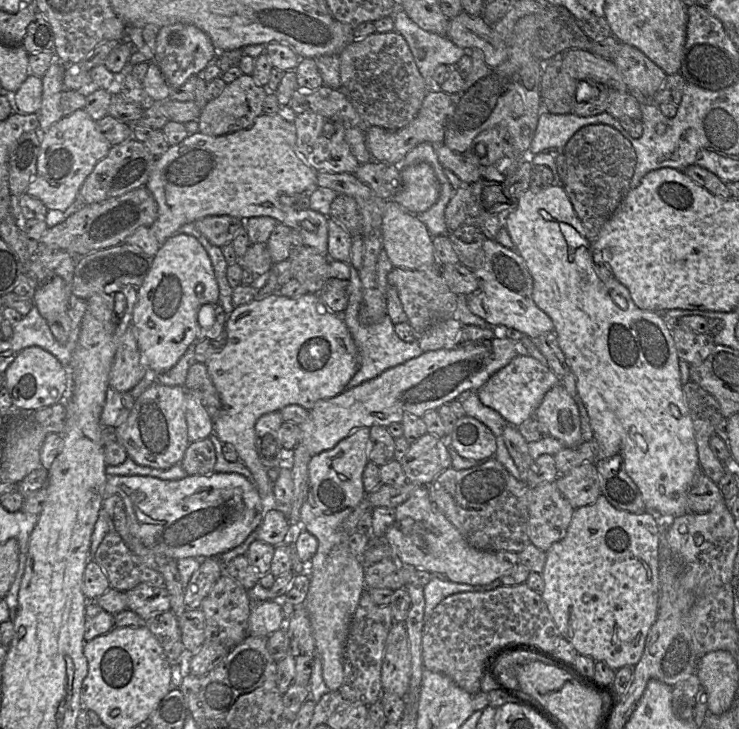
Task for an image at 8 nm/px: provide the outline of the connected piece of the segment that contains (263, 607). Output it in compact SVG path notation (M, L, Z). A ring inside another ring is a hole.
M276 600L251 603L247 624L247 635L268 637L280 629L282 621L281 604Z

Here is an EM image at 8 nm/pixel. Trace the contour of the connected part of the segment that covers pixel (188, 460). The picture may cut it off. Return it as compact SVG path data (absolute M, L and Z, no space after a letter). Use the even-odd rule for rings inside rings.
M209 439L190 443L179 463L188 476L207 475L214 472L216 449Z

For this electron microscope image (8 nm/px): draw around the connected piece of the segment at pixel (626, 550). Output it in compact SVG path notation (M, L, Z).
M601 494L591 505L574 509L570 525L564 538L554 543L546 551L546 562L541 573L544 580L544 590L541 594L552 615L560 635L569 641L579 654L589 656L595 661L605 662L614 671L624 666L634 667L642 657L645 642L650 628L654 624L659 609L659 526L650 513L635 514L613 507Z

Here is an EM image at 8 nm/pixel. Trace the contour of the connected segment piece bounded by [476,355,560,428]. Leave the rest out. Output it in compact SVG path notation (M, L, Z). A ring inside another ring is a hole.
M517 355L504 368L492 375L476 392L481 403L497 411L508 425L518 428L534 413L545 394L560 383L560 378L530 355Z

